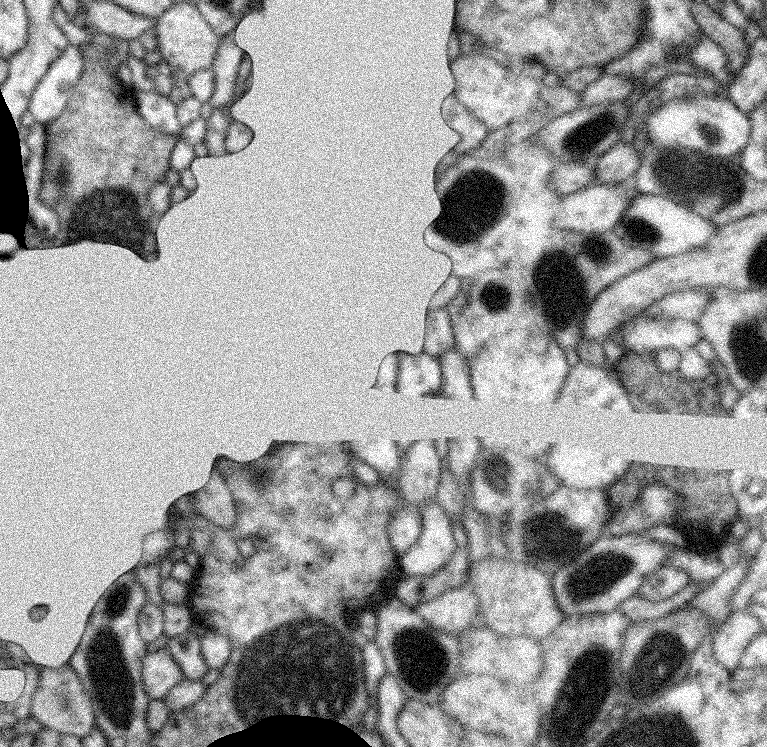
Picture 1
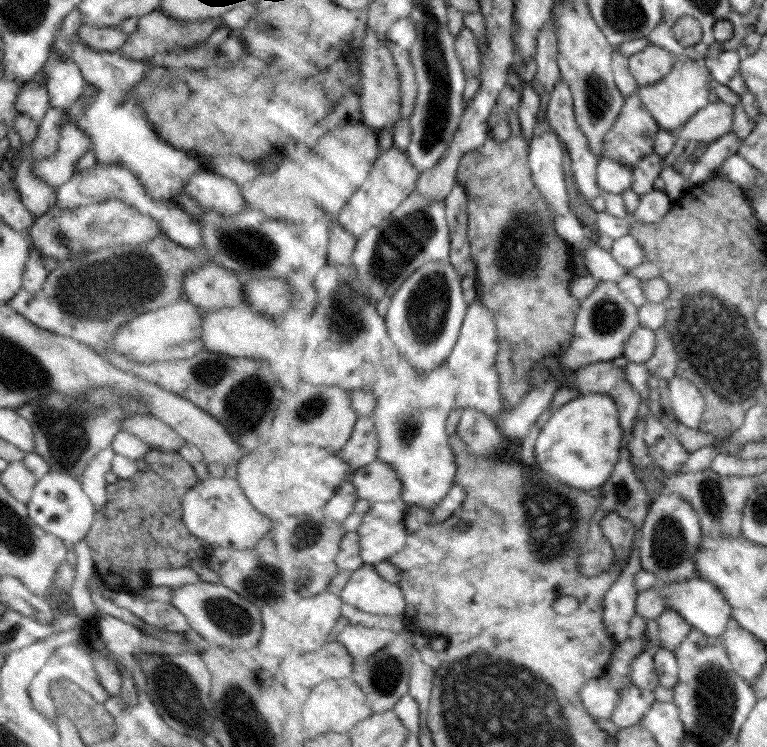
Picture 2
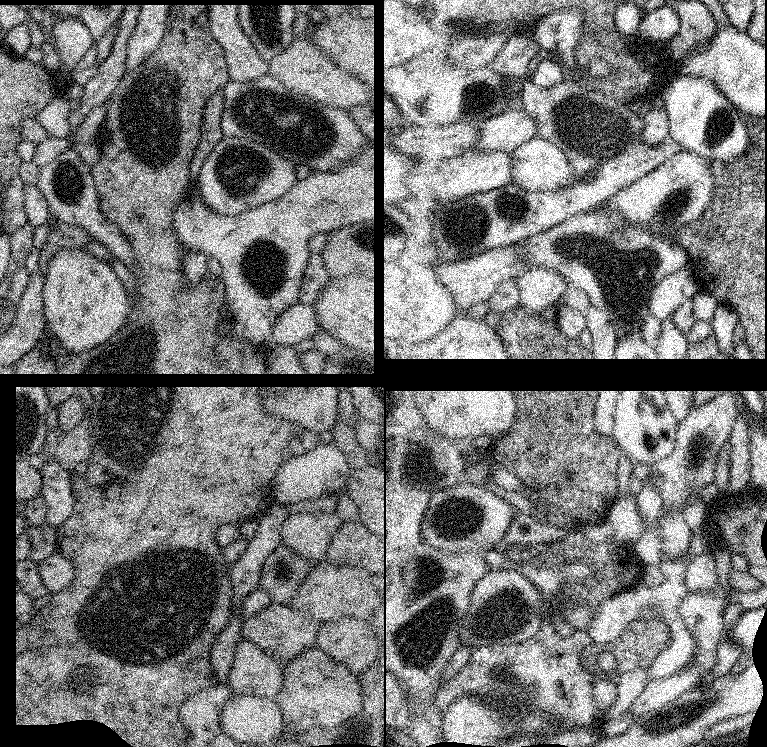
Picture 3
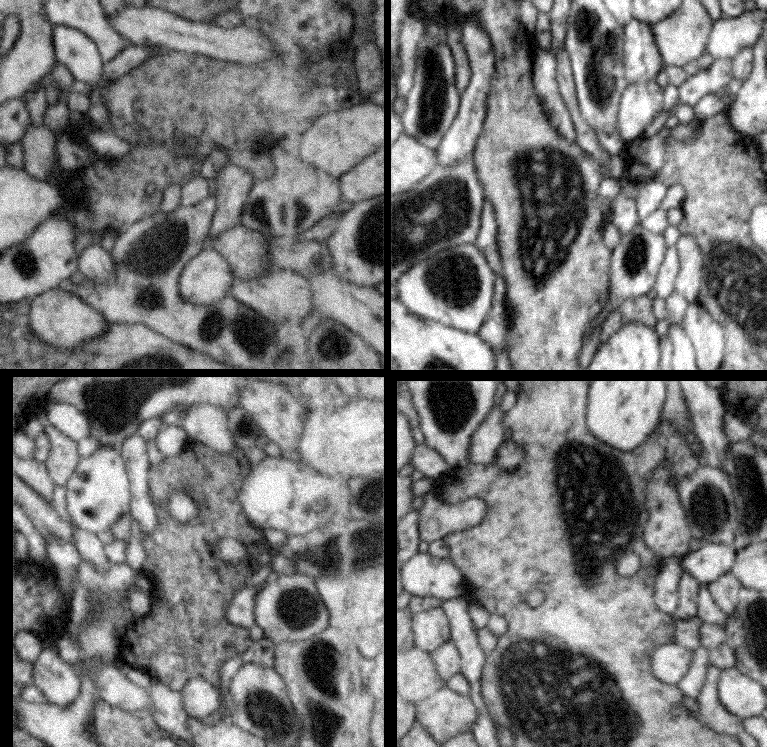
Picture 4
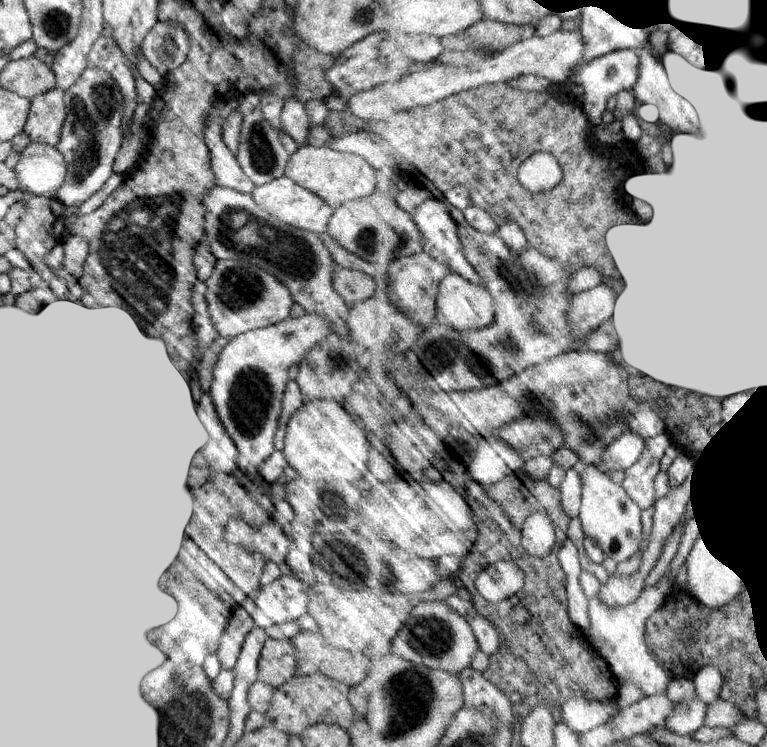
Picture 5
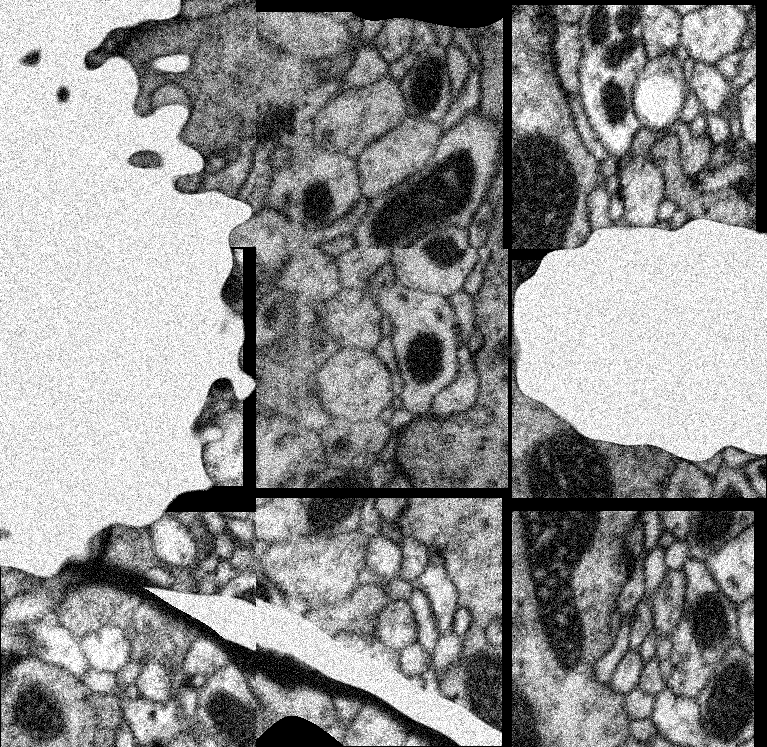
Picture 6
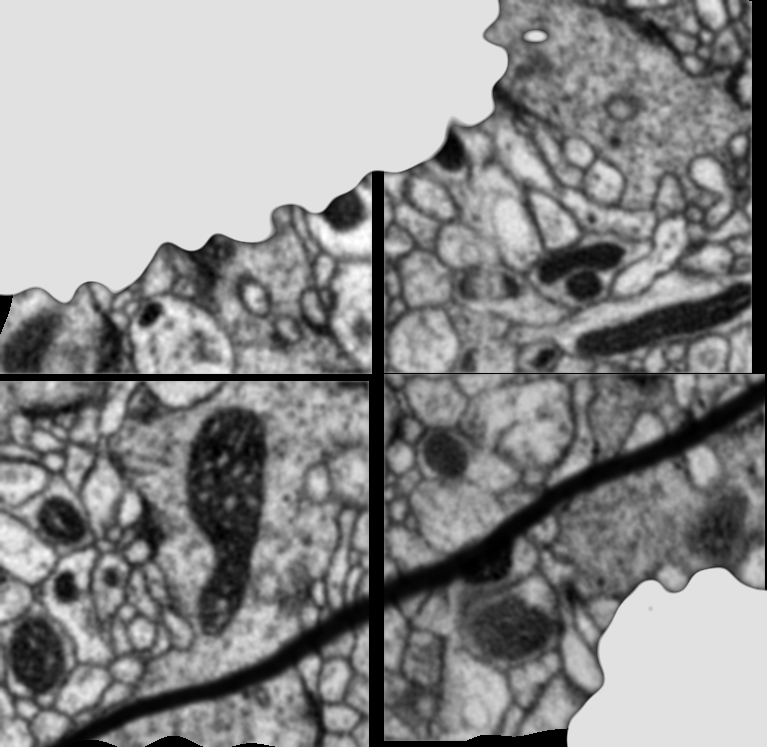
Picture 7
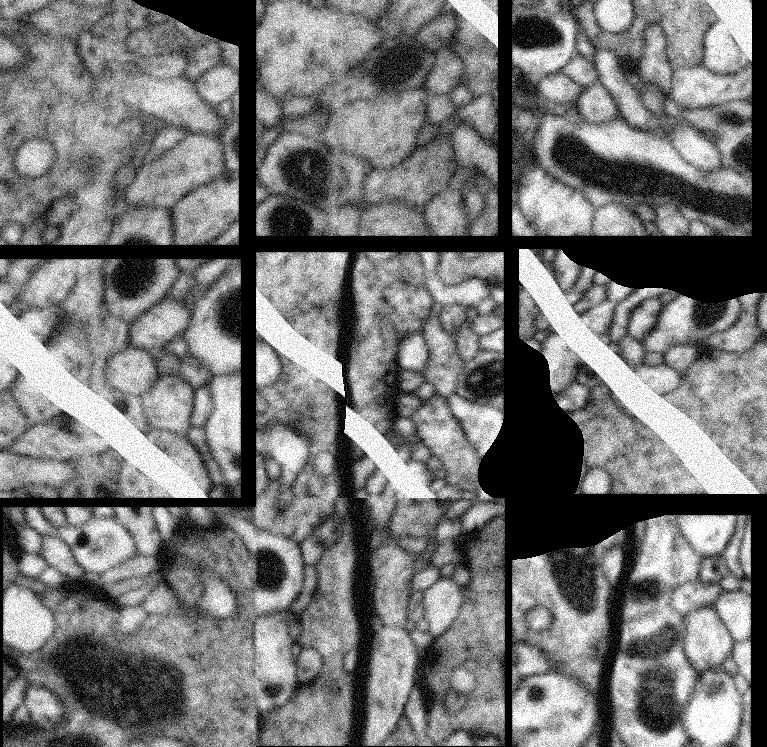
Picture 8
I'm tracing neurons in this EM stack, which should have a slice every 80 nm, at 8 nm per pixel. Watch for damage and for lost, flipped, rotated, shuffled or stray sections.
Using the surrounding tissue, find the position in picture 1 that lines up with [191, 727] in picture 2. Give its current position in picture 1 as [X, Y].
[632, 705]

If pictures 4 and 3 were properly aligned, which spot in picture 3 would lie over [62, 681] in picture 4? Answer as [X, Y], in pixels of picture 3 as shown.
[712, 599]

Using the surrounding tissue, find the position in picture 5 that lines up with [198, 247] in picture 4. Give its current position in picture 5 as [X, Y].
[478, 273]

